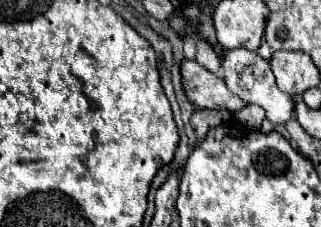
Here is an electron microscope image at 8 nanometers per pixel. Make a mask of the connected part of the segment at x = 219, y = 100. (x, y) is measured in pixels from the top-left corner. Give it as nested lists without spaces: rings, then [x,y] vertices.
[[[182,60],[182,86],[192,104],[208,110],[242,110],[246,104],[226,88],[226,82],[194,60]]]

